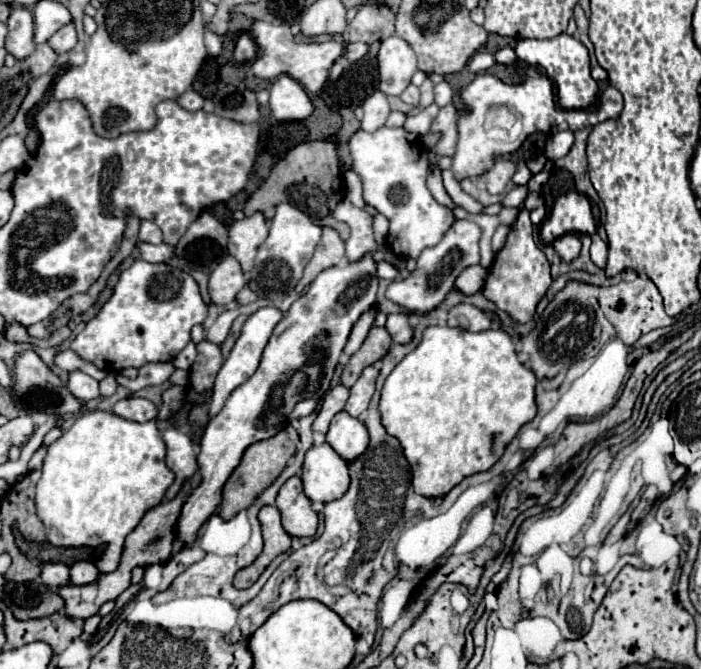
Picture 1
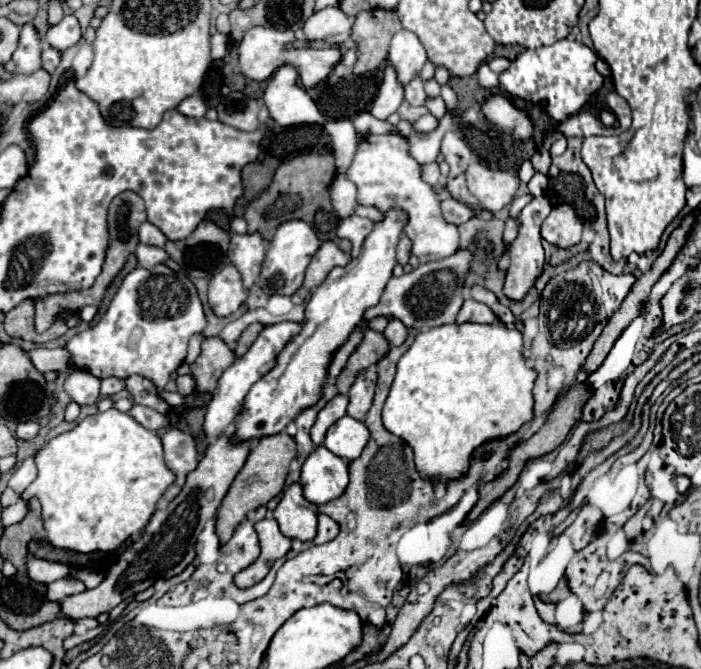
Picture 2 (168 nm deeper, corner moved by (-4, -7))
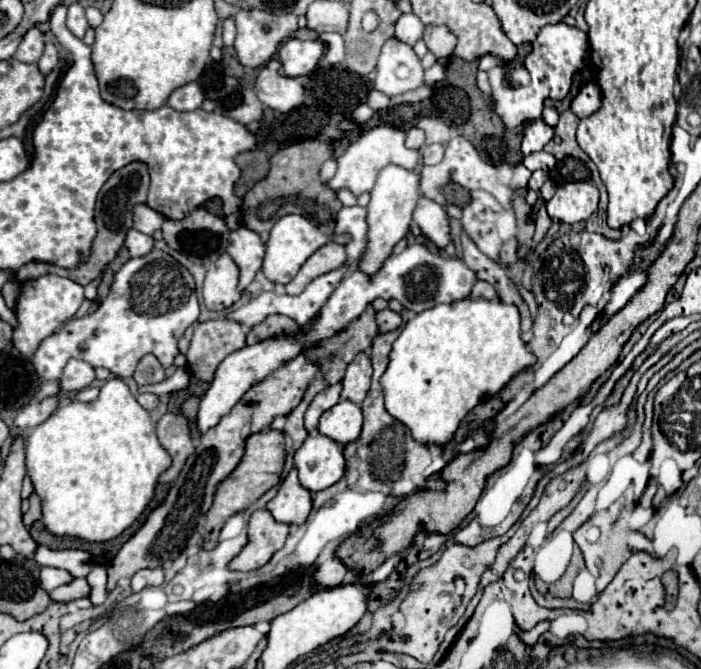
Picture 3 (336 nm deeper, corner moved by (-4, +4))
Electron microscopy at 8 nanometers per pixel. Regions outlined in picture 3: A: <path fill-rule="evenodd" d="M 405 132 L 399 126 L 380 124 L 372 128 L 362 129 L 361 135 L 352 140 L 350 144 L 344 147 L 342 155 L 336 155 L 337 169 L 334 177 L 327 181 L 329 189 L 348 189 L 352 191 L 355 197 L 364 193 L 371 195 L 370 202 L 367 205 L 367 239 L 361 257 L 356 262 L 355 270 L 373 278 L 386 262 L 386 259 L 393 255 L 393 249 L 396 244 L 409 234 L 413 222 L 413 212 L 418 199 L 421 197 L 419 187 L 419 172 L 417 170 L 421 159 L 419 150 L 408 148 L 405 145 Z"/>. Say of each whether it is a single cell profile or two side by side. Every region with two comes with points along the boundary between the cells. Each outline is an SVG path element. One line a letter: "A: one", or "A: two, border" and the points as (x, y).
A: two, border (416, 170), (408, 170), (397, 164), (390, 163), (377, 175), (370, 192)

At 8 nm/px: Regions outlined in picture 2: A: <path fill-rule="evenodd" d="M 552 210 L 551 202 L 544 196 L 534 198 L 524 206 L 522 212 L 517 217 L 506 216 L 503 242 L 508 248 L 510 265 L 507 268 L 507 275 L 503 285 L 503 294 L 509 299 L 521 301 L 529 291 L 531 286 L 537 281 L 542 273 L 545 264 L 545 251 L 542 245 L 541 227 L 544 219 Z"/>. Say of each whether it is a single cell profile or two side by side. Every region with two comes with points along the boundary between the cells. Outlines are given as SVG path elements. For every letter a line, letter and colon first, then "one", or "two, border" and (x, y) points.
A: two, border (517, 217), (517, 234), (508, 248)

